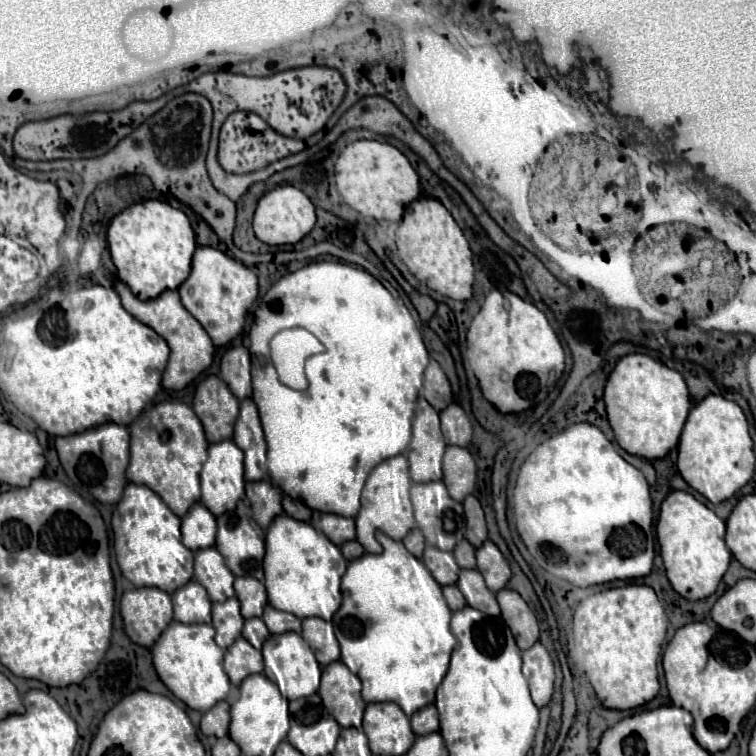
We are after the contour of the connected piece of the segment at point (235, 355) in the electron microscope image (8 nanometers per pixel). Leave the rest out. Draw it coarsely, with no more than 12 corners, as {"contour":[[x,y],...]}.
{"contour":[[245,346],[221,360],[221,380],[239,400],[251,396],[251,362]]}

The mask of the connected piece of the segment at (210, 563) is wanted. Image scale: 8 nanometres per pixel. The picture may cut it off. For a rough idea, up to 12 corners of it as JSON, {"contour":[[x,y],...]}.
{"contour":[[215,548],[195,554],[195,580],[213,602],[235,596],[235,576]]}

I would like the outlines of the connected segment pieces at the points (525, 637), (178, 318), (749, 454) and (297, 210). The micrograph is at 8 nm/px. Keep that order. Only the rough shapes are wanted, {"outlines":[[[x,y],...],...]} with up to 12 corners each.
{"outlines":[[[515,590],[497,592],[501,618],[521,650],[539,640],[539,626]],[[117,282],[123,308],[171,348],[163,386],[183,390],[215,346],[179,292],[139,300]],[[709,394],[679,440],[683,480],[713,504],[755,472],[737,402]],[[285,184],[259,200],[253,230],[269,246],[297,244],[315,206]]]}

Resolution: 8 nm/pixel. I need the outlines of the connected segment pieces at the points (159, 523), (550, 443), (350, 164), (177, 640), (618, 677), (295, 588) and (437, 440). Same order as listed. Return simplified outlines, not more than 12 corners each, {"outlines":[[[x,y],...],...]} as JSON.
{"outlines":[[[147,486],[113,510],[115,556],[135,586],[193,578],[181,518]],[[593,424],[515,486],[535,562],[577,588],[653,568],[645,476]],[[349,144],[337,190],[363,216],[401,222],[419,176],[391,144]],[[171,622],[155,642],[163,684],[207,712],[231,690],[209,624]],[[653,588],[587,596],[573,634],[605,708],[657,696],[667,616]],[[277,516],[265,536],[269,604],[331,620],[347,570],[309,522]],[[419,398],[407,450],[413,482],[441,480],[439,414]]]}

